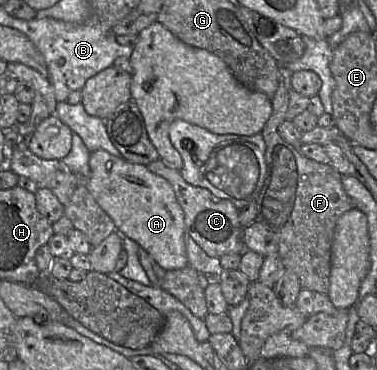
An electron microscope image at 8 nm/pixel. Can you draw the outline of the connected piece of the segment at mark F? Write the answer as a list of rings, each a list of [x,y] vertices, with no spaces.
[[[279,67],[278,88],[271,99],[272,113],[260,133],[266,144],[266,179],[257,199],[257,220],[263,222],[272,231],[285,268],[298,276],[301,287],[327,295],[330,287],[331,246],[334,229],[338,219],[347,211],[355,208],[355,204],[346,194],[341,183],[341,175],[335,168],[307,158],[278,133],[278,127],[286,120],[289,105],[288,92],[292,89],[292,75],[293,72],[288,68]]]

